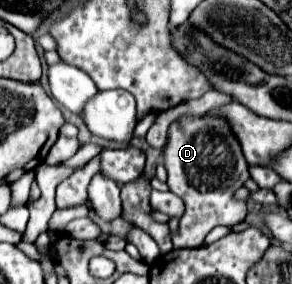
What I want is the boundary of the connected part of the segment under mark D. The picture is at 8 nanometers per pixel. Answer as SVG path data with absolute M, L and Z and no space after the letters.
M184 115L180 121L174 121L168 129L162 163L168 171L166 183L170 191L186 205L178 229L170 231L176 249L200 247L216 225L242 223L248 215L246 201L238 201L234 193L250 179L250 165L246 163L242 147L238 145L238 139L234 139L230 127L226 127L226 119L222 119L222 115Z

